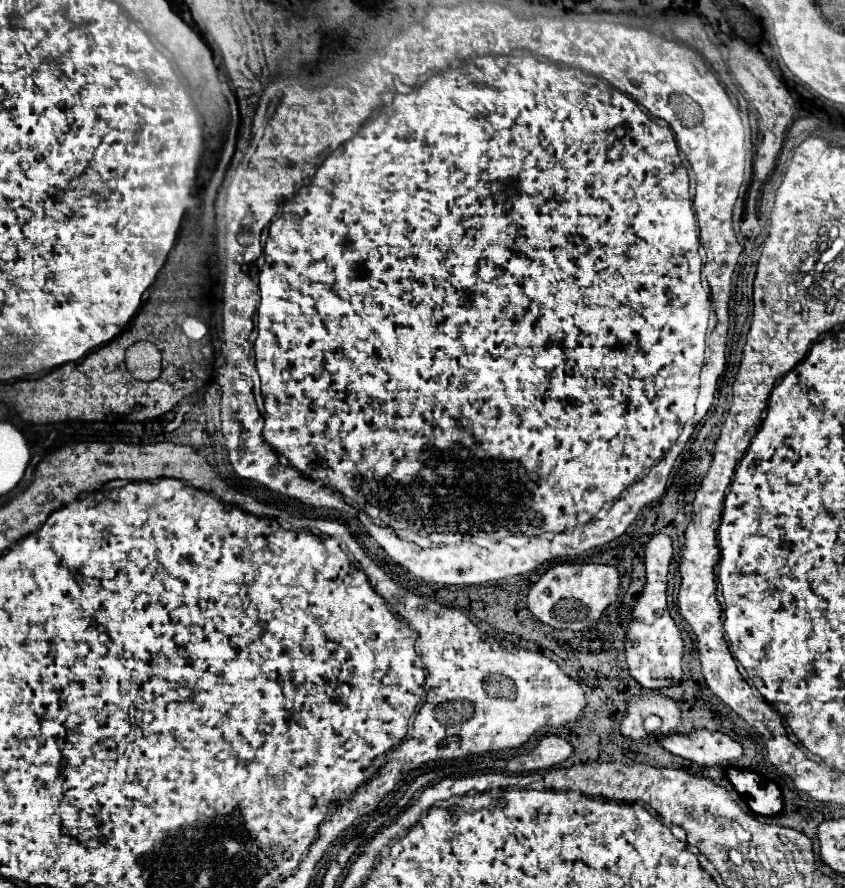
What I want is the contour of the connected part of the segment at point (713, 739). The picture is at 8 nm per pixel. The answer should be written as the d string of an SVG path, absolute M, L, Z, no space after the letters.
M705 728L691 730L687 734L677 732L665 736L661 738L661 746L675 756L697 762L699 766L715 766L715 764L729 766L743 754L739 742L731 740L727 734Z

